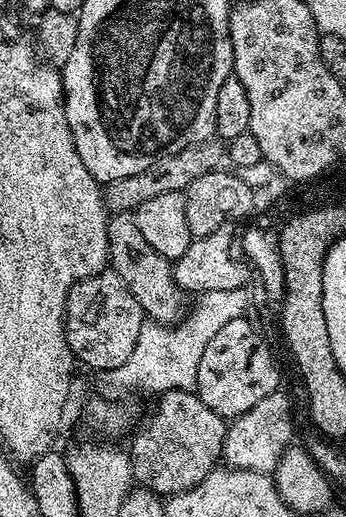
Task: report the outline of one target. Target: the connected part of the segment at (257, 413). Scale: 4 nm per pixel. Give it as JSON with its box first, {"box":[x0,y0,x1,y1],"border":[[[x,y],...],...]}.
{"box":[223,391,293,474],"border":[[[276,391],[260,399],[255,407],[251,407],[226,428],[223,457],[232,468],[266,474],[272,474],[276,469],[277,461],[290,448],[292,441],[289,440],[293,437],[293,413],[289,410],[288,399],[282,393]]]}

